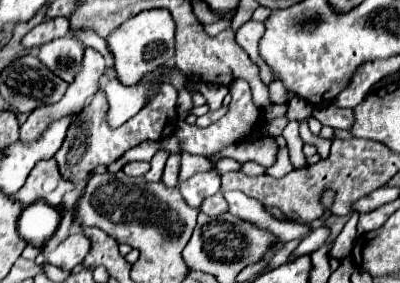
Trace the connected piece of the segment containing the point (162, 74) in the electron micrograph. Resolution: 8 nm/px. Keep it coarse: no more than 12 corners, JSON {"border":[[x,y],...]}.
{"border":[[160,66],[125,87],[109,67],[101,91],[107,97],[107,125],[121,127],[169,81],[178,91],[186,78]]}

